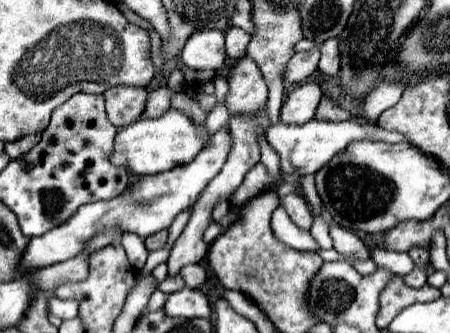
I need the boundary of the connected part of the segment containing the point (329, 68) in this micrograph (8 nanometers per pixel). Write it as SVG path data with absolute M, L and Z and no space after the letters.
M328 39L320 45L320 63L318 63L318 71L326 77L334 77L338 73L340 67L340 51L338 51L338 39Z

